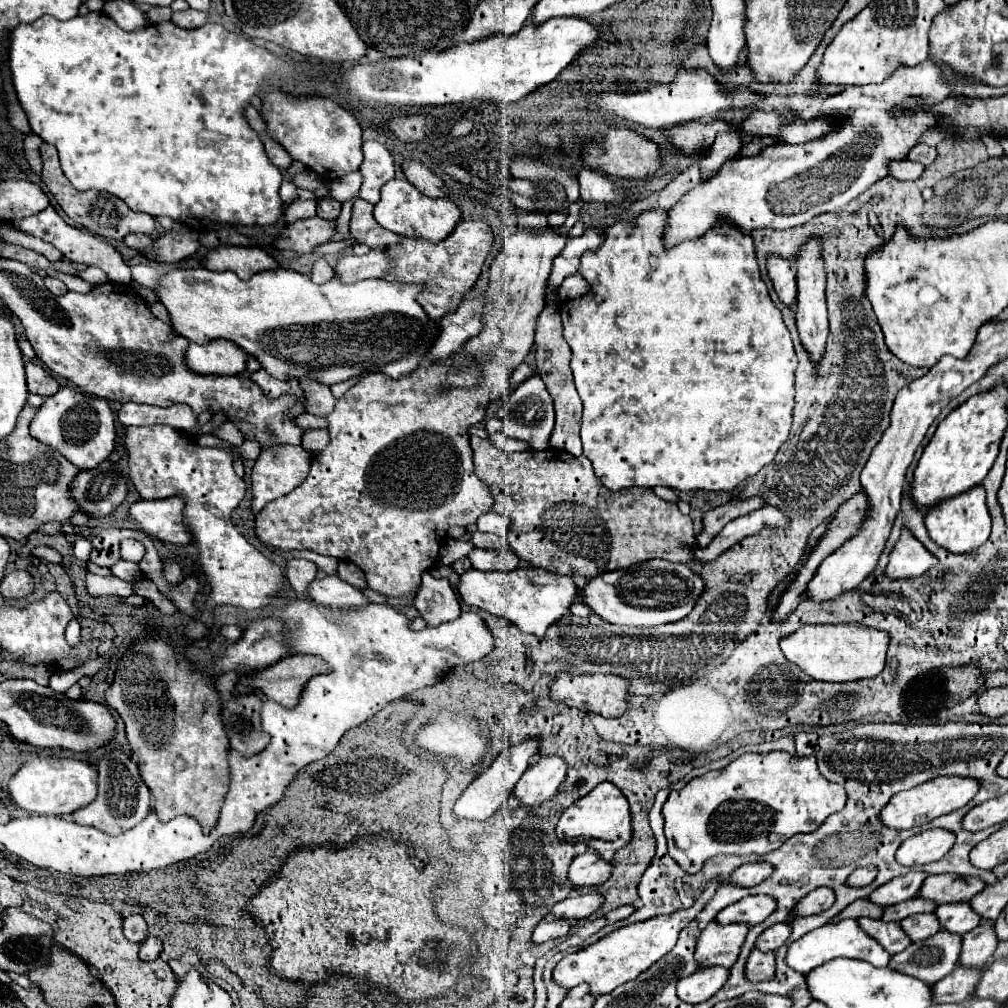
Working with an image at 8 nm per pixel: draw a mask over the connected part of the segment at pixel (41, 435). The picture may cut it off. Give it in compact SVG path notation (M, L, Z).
M62 387L56 395L46 397L30 425L30 435L44 445L58 449L70 463L80 469L92 469L106 461L114 449L114 413L106 399L92 397L70 387Z

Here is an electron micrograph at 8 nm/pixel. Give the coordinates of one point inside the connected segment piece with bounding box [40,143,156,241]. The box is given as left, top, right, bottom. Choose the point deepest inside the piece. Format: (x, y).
(103, 214)

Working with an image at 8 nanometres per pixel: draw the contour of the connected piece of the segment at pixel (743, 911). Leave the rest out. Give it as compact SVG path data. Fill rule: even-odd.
M752 895L752 897L740 899L738 903L722 909L718 913L716 921L722 923L722 925L728 925L728 923L758 925L768 915L772 915L774 909L776 909L776 899L772 895Z

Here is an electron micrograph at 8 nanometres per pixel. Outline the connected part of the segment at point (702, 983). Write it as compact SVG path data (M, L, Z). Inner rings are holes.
M700 967L690 977L678 981L678 997L686 1003L702 1003L710 999L714 993L722 989L726 979L730 977L730 969L726 967Z

